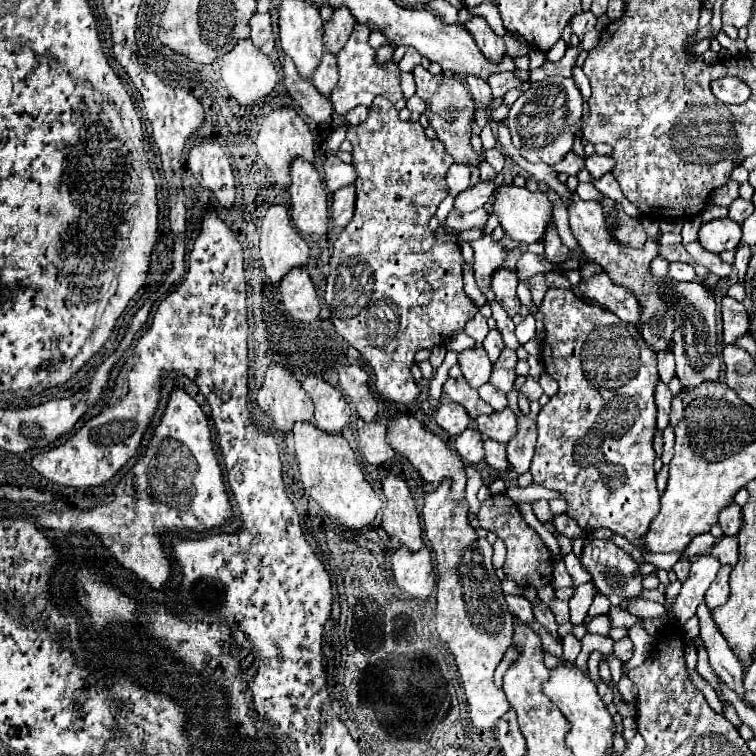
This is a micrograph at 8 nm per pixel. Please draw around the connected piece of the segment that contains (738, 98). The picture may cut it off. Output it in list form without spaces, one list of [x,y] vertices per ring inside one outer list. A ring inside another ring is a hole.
[[[725,76],[713,84],[713,92],[719,100],[729,104],[741,104],[749,98],[749,86],[735,76]]]

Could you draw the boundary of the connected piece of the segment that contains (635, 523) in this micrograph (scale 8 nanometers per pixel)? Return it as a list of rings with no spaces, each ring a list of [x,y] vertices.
[[[549,288],[541,308],[543,312],[543,324],[545,324],[545,338],[541,344],[541,362],[545,366],[545,372],[551,374],[557,382],[559,382],[559,392],[555,396],[551,396],[551,400],[541,408],[539,416],[537,416],[537,446],[535,446],[535,456],[531,460],[531,474],[533,474],[533,482],[545,486],[545,488],[553,488],[553,490],[561,490],[565,494],[565,500],[569,502],[567,514],[573,516],[577,520],[577,524],[583,530],[597,530],[597,528],[609,528],[615,534],[627,538],[629,542],[641,538],[651,520],[657,516],[659,512],[659,492],[655,486],[655,470],[653,470],[653,460],[655,460],[655,450],[653,450],[653,434],[655,434],[655,400],[653,400],[653,390],[655,384],[659,380],[657,374],[657,354],[647,346],[647,342],[643,342],[637,326],[627,324],[619,318],[615,318],[613,312],[597,306],[597,304],[589,304],[585,300],[581,300],[579,296],[573,294],[573,290],[561,290],[561,288]]]

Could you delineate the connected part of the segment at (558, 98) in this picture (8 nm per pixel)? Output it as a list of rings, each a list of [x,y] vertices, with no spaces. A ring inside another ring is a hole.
[[[551,76],[541,82],[533,82],[509,110],[507,124],[511,128],[515,148],[533,164],[557,164],[573,148],[573,134],[583,114],[583,98],[571,78]]]

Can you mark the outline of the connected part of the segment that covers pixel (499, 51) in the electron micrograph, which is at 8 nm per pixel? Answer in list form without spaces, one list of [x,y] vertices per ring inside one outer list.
[[[473,16],[469,22],[465,22],[465,28],[471,32],[471,36],[475,38],[479,50],[487,56],[487,60],[491,62],[499,62],[505,54],[505,42],[501,36],[497,36],[487,20],[483,16]]]

